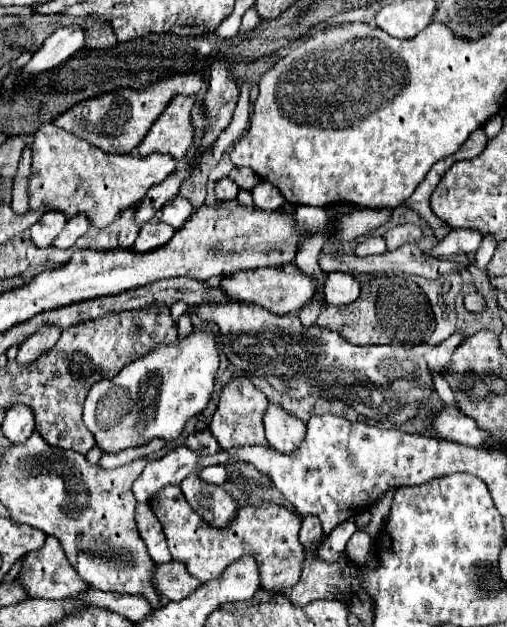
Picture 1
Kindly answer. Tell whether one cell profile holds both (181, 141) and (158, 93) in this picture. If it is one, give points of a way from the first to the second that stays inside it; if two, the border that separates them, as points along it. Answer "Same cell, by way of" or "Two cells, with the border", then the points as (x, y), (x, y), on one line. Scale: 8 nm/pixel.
Two cells, with the border (137, 148), (151, 129), (151, 126), (163, 114), (169, 102), (175, 99), (175, 96), (195, 95)

